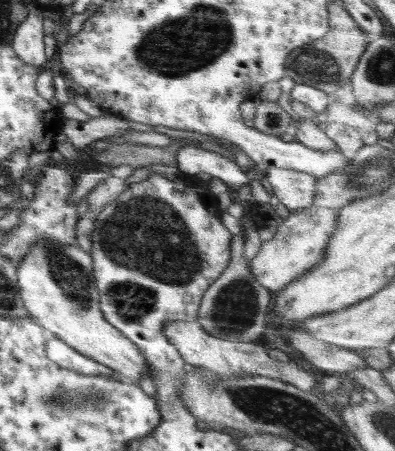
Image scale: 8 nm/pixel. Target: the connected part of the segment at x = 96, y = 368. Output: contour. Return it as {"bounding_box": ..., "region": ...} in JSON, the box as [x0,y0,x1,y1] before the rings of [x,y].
{"bounding_box":[45,336,121,378],"region":[[[49,336],[45,343],[47,359],[55,362],[59,367],[76,371],[83,375],[105,375],[121,378],[111,367],[105,367],[103,363],[97,363],[89,357],[85,357],[65,341],[56,336]]]}

